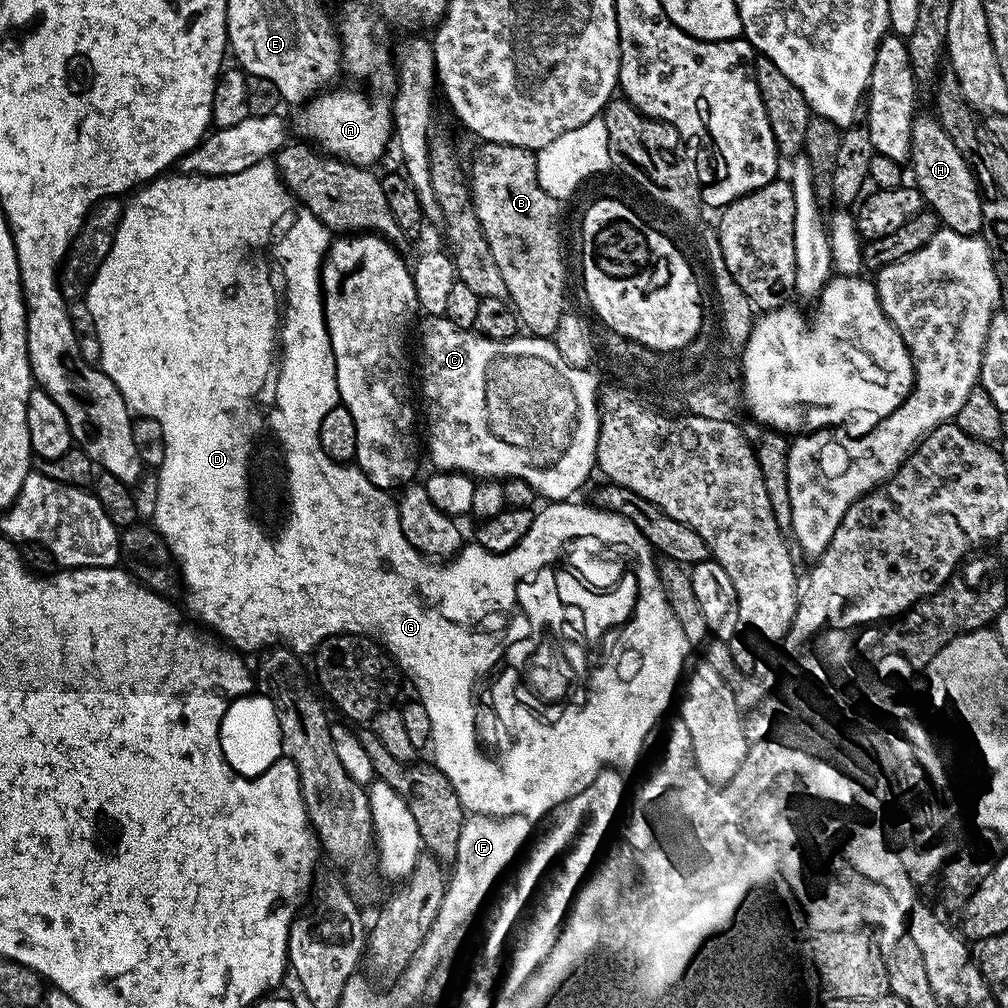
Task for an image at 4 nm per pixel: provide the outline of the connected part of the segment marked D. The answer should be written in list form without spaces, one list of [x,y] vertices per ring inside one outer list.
[[[271,159],[263,160],[254,166],[250,166],[250,170],[242,170],[242,174],[230,174],[229,176],[172,175],[161,175],[159,178],[150,180],[147,184],[137,187],[131,193],[130,199],[132,201],[129,204],[125,203],[120,213],[120,223],[116,225],[116,233],[114,234],[114,242],[110,246],[110,254],[106,254],[106,262],[102,262],[98,274],[92,279],[92,283],[88,285],[86,293],[86,303],[90,314],[94,318],[94,326],[96,327],[98,342],[100,343],[100,359],[98,361],[100,371],[108,375],[110,382],[114,382],[114,386],[118,386],[118,390],[126,402],[129,413],[135,414],[137,417],[148,416],[150,419],[156,419],[162,426],[162,434],[164,435],[164,460],[158,467],[160,477],[156,480],[156,505],[152,508],[153,522],[151,521],[151,523],[154,525],[160,539],[168,547],[171,559],[175,563],[176,560],[180,563],[178,572],[182,577],[182,584],[185,584],[192,591],[188,596],[189,606],[210,627],[217,628],[229,640],[225,641],[233,649],[244,650],[240,648],[256,648],[259,644],[266,643],[267,640],[276,640],[272,642],[279,642],[281,645],[296,650],[299,649],[300,636],[313,636],[313,641],[319,642],[328,636],[338,636],[347,633],[349,630],[359,629],[360,616],[356,614],[352,616],[352,607],[356,604],[355,588],[360,587],[360,592],[364,596],[375,597],[379,593],[380,575],[378,574],[378,566],[380,565],[380,555],[378,555],[378,550],[380,547],[374,537],[379,528],[385,532],[391,524],[397,523],[398,504],[393,497],[392,500],[388,497],[391,495],[385,489],[376,488],[374,485],[368,483],[366,476],[360,474],[357,469],[354,469],[351,463],[339,464],[336,460],[331,460],[318,442],[318,430],[322,426],[322,418],[326,418],[326,414],[330,414],[330,410],[334,410],[338,406],[340,399],[338,382],[336,381],[334,354],[332,353],[330,338],[326,330],[326,322],[324,321],[324,293],[320,287],[320,269],[324,266],[324,258],[328,255],[330,247],[328,227],[318,218],[314,218],[314,214],[310,214],[310,210],[304,207],[296,199],[295,195],[285,187],[282,183],[282,177]]]

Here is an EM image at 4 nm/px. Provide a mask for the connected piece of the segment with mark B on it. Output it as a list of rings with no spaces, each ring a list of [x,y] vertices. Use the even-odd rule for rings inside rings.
[[[487,142],[479,146],[481,148],[476,152],[472,170],[470,166],[470,191],[476,217],[490,246],[490,254],[494,262],[498,262],[498,270],[502,270],[502,282],[506,282],[508,300],[516,309],[521,325],[533,336],[550,338],[558,330],[558,322],[562,322],[562,314],[566,311],[564,279],[568,272],[564,269],[564,240],[560,237],[561,201],[542,190],[533,149]]]

